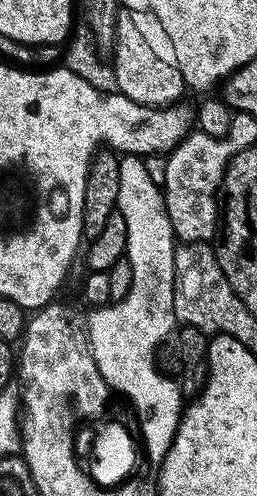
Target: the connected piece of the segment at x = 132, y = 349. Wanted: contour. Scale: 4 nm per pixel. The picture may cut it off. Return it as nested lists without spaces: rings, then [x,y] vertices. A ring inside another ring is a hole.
[[[123,155],[119,159],[120,194],[119,201],[124,202],[126,225],[128,226],[128,242],[126,256],[134,259],[134,281],[130,284],[130,293],[119,304],[111,308],[98,308],[88,316],[88,331],[90,334],[90,349],[96,358],[96,366],[106,379],[106,387],[130,399],[129,407],[140,421],[140,440],[144,451],[151,461],[161,462],[168,454],[174,435],[178,432],[178,424],[182,421],[184,411],[183,389],[168,377],[162,376],[154,355],[158,347],[171,336],[176,328],[174,318],[174,249],[176,237],[172,230],[172,222],[166,213],[166,204],[162,201],[162,190],[157,179],[150,177],[143,161],[137,156]]]

